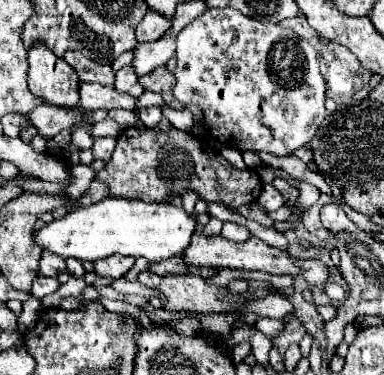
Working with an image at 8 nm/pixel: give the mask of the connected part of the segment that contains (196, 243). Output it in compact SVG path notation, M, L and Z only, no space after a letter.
M198 232L192 238L190 248L186 248L184 252L184 260L190 266L212 266L212 268L236 268L236 270L260 270L260 272L268 272L268 274L278 274L278 276L292 276L292 278L300 278L312 286L316 284L326 284L330 280L330 270L322 260L302 260L302 258L294 258L290 256L286 250L268 246L266 242L262 242L260 238L256 238L254 234L250 236L250 240L246 242L230 242L222 236L216 238L202 238Z

